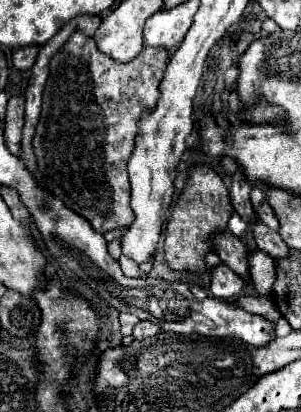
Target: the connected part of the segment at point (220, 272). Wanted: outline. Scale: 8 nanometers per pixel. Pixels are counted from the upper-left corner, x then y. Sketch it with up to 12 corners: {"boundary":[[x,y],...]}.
{"boundary":[[227,265],[211,275],[211,293],[231,299],[243,289],[243,279]]}

